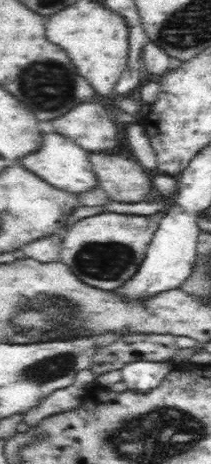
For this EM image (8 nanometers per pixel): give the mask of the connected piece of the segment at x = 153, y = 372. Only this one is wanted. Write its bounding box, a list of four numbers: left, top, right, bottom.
[120,362,176,392]

